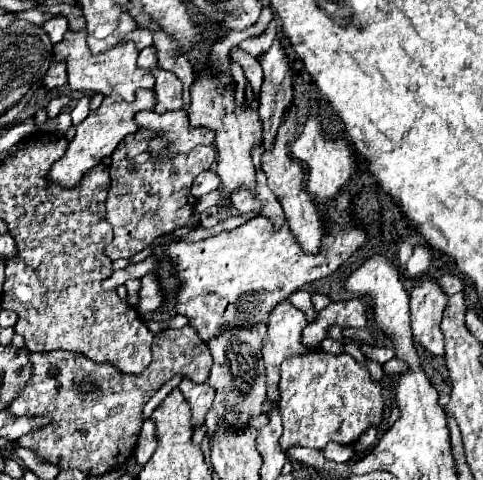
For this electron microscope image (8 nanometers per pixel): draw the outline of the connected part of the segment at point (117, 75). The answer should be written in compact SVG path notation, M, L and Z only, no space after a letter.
M66 31L64 39L54 45L54 59L66 61L67 82L76 91L86 91L86 93L102 93L102 95L120 95L126 101L134 99L134 91L138 87L152 89L154 87L154 77L150 71L136 67L136 57L138 49L134 47L132 41L118 43L106 53L92 55L88 45L86 45L86 31Z

